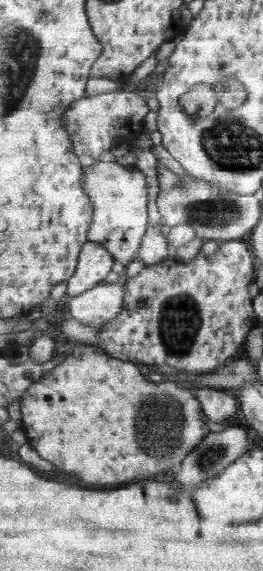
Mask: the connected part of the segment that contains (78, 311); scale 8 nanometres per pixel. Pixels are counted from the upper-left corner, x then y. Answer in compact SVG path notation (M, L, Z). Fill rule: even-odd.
M99 283L95 288L90 288L80 294L79 296L73 296L67 305L70 316L78 320L84 325L89 325L95 329L100 329L115 320L121 310L123 310L123 304L125 304L125 286L124 284L117 283Z

